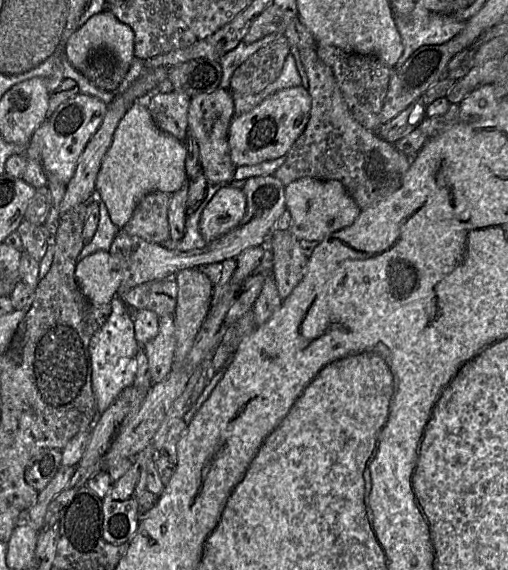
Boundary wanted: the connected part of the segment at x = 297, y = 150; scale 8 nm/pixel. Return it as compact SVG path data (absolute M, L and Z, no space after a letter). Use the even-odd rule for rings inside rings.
M314 48L299 50L299 56L308 78L308 91L312 104L308 123L287 153L285 162L274 176L287 186L303 177L340 181L361 209L366 209L395 192L402 184L412 158L399 152L395 146L365 129L352 116L332 69L318 57Z

